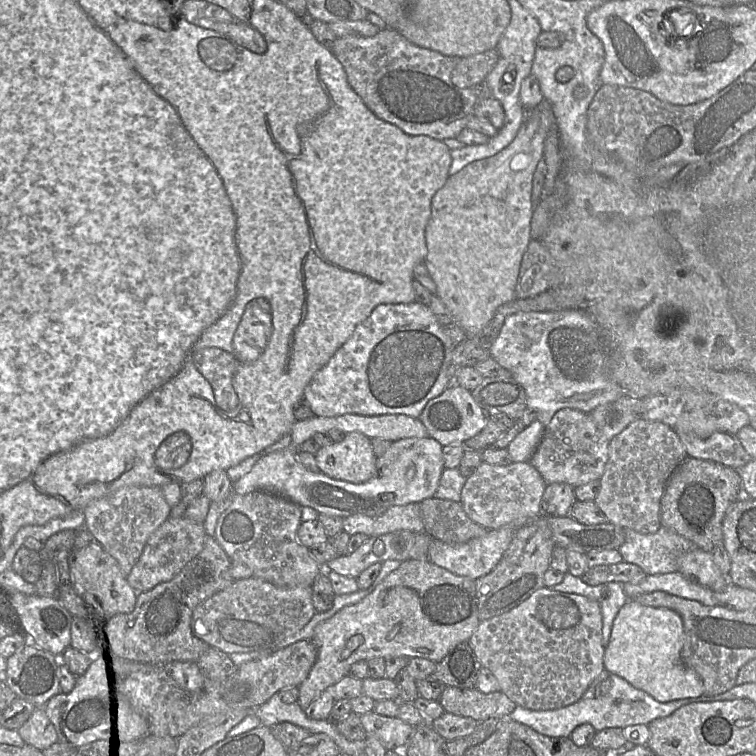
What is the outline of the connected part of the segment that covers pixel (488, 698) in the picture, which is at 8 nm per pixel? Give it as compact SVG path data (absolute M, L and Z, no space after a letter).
M445 686L438 701L445 712L470 717L477 722L490 717L508 718L517 706L501 691L482 693L477 688L452 686Z

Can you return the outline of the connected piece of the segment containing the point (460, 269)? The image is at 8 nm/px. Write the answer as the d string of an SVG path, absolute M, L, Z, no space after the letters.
M545 98L535 109L527 112L528 114L518 134L507 147L491 157L471 162L459 172L450 175L444 186L440 188L432 198L431 216L425 230L427 256L424 260L424 264L436 284L436 296L441 299L450 312L453 318L453 323L458 324L465 331L467 338L472 338L478 335L492 319L498 307L504 303L516 299L515 288L521 261L530 241L532 240L530 236L530 229L531 219L533 216L531 197L533 176L540 160L543 157L546 138L555 129L555 116L550 103L545 100Z

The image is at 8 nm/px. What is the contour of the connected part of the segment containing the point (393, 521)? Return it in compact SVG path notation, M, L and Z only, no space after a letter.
M419 503L390 507L378 517L355 514L344 517L343 530L350 535L364 533L369 537L408 530L414 533L424 531Z

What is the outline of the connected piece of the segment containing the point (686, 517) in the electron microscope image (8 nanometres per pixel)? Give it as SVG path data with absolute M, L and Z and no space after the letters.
M686 457L670 476L660 501L661 526L711 552L723 544L722 522L726 512L738 500L742 479L735 469L703 459Z

